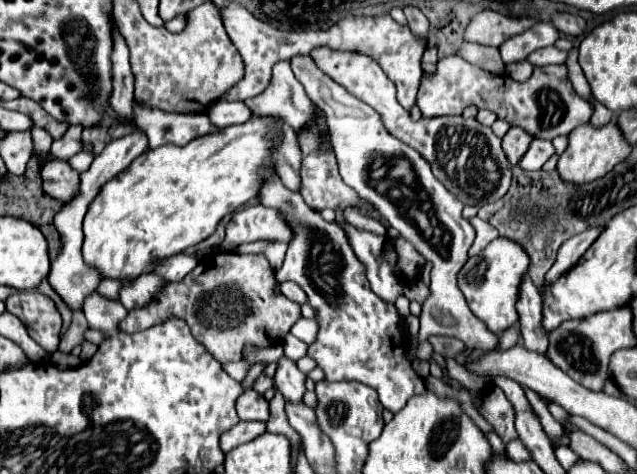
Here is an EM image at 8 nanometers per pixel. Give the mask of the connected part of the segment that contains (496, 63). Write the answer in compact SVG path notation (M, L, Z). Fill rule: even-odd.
M463 43L457 55L465 57L465 61L484 68L493 75L503 75L505 73L505 65L501 57L499 57L499 53L497 53L497 47Z

